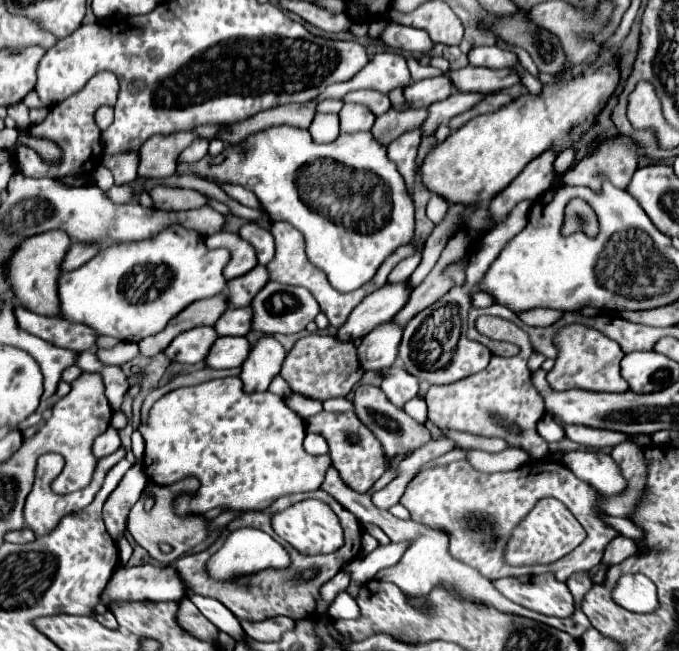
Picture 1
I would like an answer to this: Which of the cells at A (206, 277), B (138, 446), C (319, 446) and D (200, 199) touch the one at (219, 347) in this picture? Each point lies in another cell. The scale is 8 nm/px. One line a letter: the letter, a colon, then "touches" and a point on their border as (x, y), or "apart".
A: apart
B: apart
C: apart
D: apart

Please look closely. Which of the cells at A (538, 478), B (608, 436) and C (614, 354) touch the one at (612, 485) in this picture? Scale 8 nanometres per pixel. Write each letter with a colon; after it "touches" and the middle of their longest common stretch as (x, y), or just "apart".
A: touches (580, 477)
B: touches (593, 448)
C: apart

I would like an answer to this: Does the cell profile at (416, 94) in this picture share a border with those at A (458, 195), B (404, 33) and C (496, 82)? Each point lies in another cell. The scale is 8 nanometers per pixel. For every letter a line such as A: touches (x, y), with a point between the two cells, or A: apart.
A: apart
B: apart
C: touches (451, 80)

